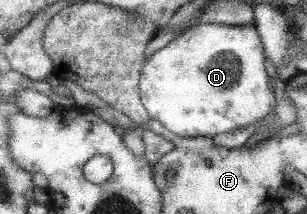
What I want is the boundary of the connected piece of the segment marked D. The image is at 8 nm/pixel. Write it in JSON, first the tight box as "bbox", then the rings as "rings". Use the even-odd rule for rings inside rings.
{"bbox":[137,23,275,139],"rings":[[[211,23],[197,24],[197,26],[187,27],[183,32],[167,42],[163,48],[157,49],[157,51],[151,53],[147,59],[144,59],[137,83],[139,98],[143,108],[145,108],[149,116],[149,119],[156,120],[161,126],[165,127],[165,130],[175,134],[175,136],[189,138],[205,137],[211,139],[217,133],[231,131],[231,129],[235,128],[247,127],[251,125],[251,123],[259,121],[261,117],[265,116],[265,113],[269,113],[269,111],[275,109],[275,96],[273,96],[271,86],[273,76],[265,60],[263,48],[254,25],[226,25]]]}

